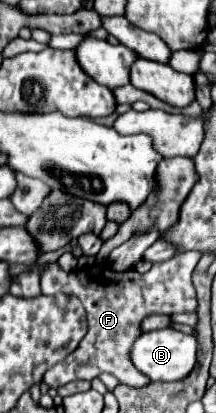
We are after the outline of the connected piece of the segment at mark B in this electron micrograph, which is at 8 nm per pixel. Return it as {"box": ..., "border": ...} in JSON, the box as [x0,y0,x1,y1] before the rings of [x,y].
{"box":[132,328,198,382],"border":[[[164,328],[164,330],[152,330],[144,332],[140,340],[136,340],[132,348],[132,362],[140,372],[144,372],[150,380],[160,380],[160,382],[176,382],[184,380],[196,366],[198,360],[198,340],[194,334],[184,334],[174,328]]]}

